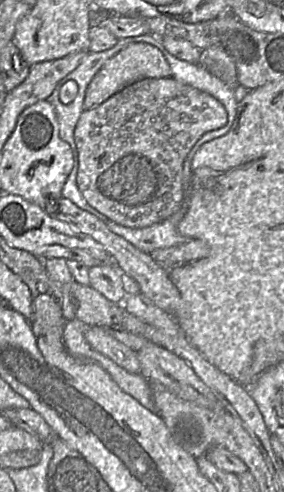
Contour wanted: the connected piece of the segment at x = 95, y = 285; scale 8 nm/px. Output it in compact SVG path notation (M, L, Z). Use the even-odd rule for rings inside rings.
M113 263L90 267L88 283L90 287L117 304L122 304L128 295L123 288L121 271Z

